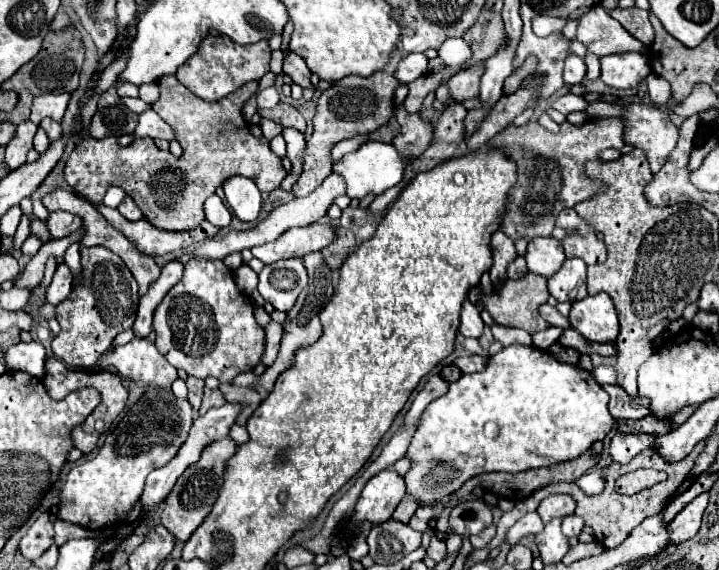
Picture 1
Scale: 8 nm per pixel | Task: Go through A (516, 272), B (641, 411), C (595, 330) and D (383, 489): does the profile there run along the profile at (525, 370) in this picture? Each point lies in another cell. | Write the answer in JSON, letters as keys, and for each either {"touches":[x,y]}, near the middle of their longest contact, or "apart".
{"A":"apart","B":{"touches":[608,403]},"C":"apart","D":{"touches":[404,485]}}

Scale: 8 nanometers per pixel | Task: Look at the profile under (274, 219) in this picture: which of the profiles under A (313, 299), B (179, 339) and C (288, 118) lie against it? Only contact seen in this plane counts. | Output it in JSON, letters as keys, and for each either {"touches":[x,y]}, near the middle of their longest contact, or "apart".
{"A":"apart","B":{"touches":[208,258]},"C":"apart"}

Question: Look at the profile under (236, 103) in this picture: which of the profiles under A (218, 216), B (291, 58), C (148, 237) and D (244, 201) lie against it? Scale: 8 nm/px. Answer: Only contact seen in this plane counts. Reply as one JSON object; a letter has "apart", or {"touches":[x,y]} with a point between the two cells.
{"A":{"touches":[203,205]},"B":"apart","C":{"touches":[171,230]},"D":{"touches":[243,176]}}

